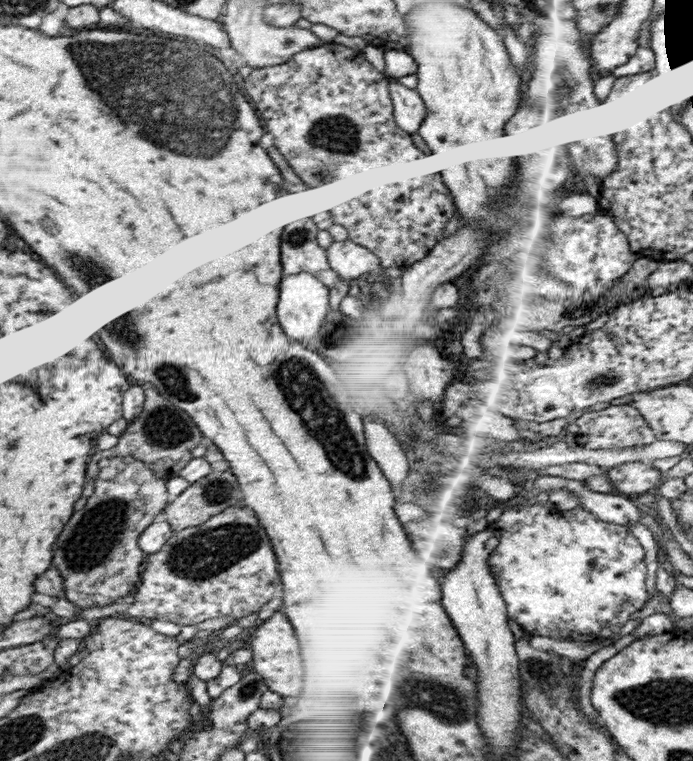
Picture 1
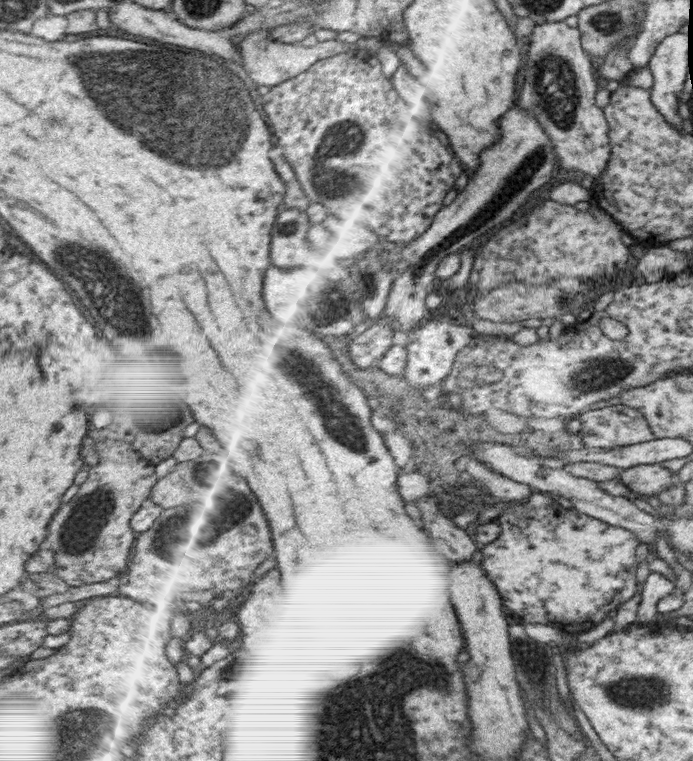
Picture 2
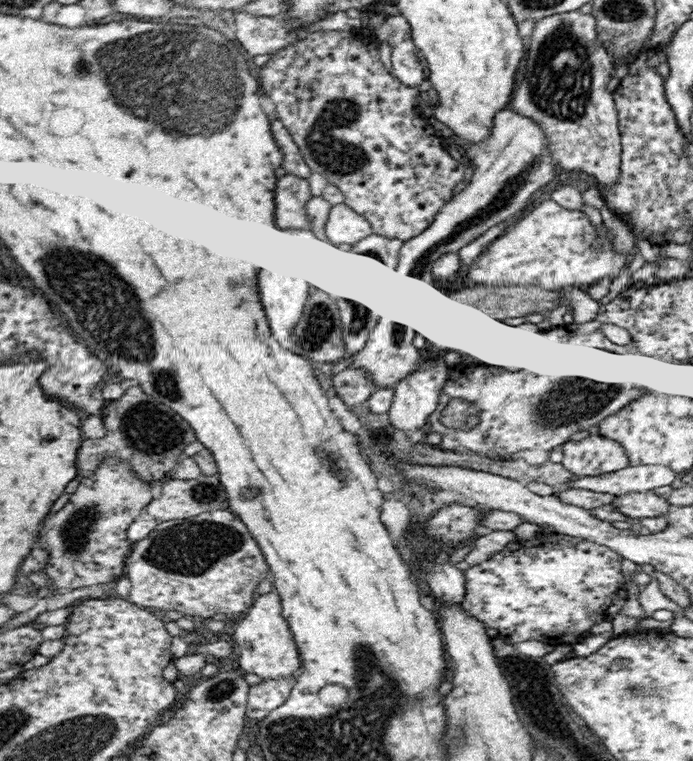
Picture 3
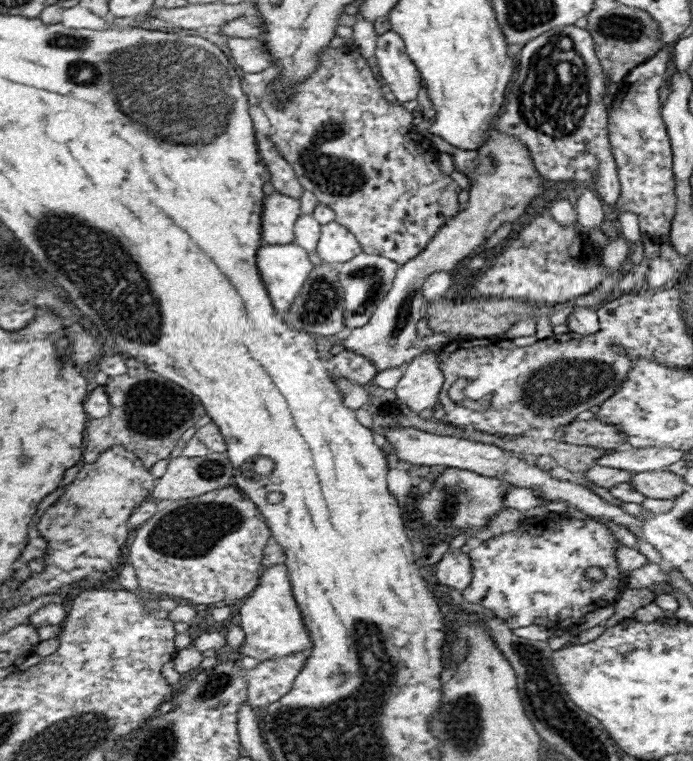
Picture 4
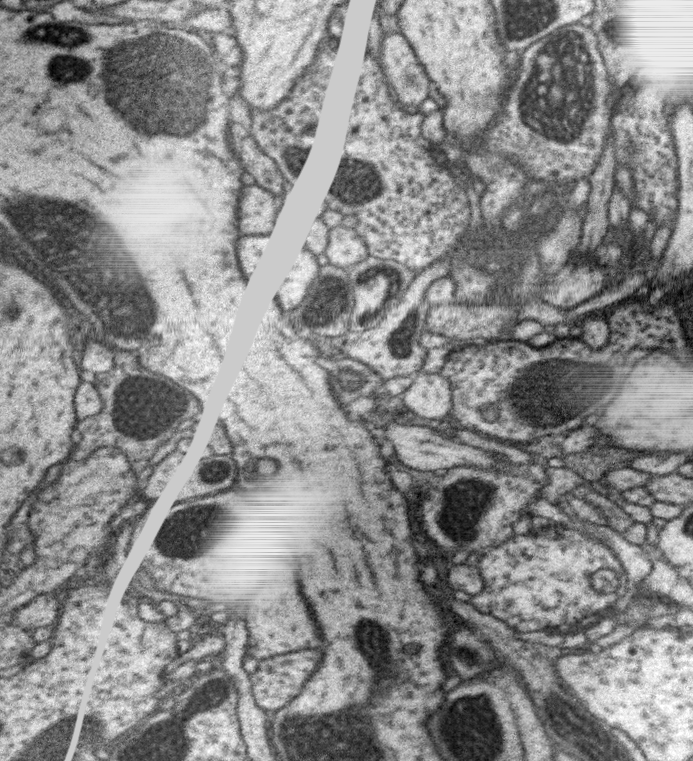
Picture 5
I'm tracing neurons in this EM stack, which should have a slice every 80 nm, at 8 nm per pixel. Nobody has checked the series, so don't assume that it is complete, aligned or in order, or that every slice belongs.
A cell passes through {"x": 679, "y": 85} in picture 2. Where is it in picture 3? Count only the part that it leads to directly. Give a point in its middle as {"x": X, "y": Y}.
{"x": 683, "y": 55}

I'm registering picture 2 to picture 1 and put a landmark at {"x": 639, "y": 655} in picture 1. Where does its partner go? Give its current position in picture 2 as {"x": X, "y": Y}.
{"x": 621, "y": 647}

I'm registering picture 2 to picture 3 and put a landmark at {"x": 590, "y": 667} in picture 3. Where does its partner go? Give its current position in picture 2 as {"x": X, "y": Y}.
{"x": 589, "y": 660}

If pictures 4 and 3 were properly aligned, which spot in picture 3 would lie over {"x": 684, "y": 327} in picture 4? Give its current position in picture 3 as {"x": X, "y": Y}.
{"x": 686, "y": 320}

